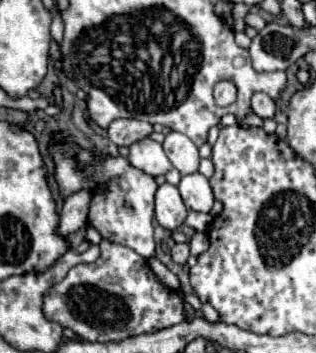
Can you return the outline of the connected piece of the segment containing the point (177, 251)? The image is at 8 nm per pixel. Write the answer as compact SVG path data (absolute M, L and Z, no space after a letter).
M185 242L185 244L175 244L173 248L171 248L171 258L173 258L173 262L177 262L177 264L185 264L187 262L187 258L189 258L189 244Z

